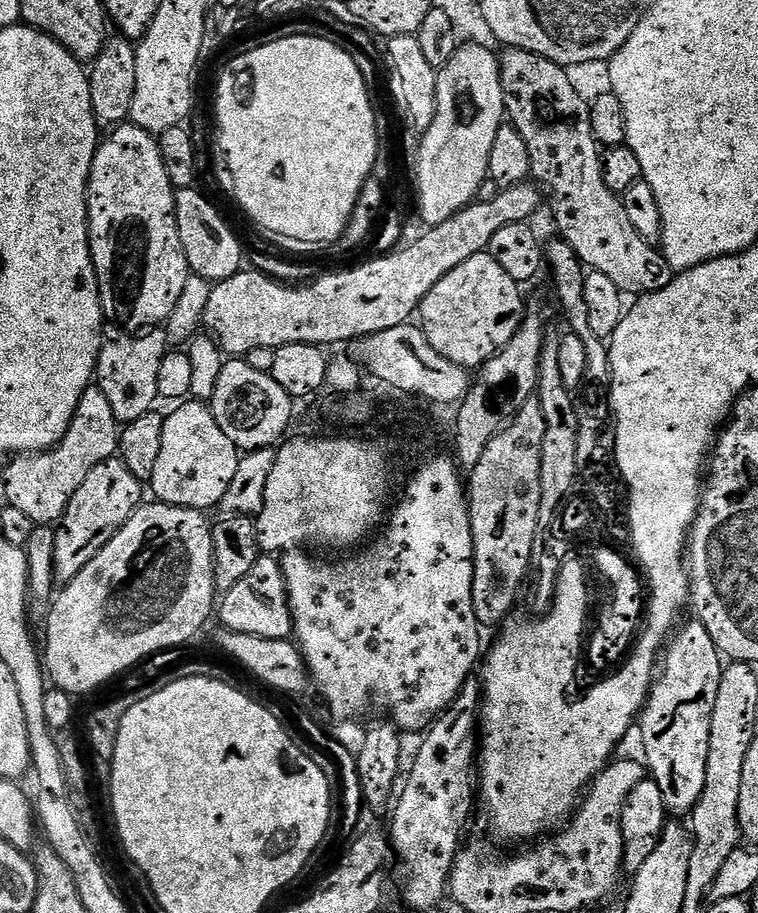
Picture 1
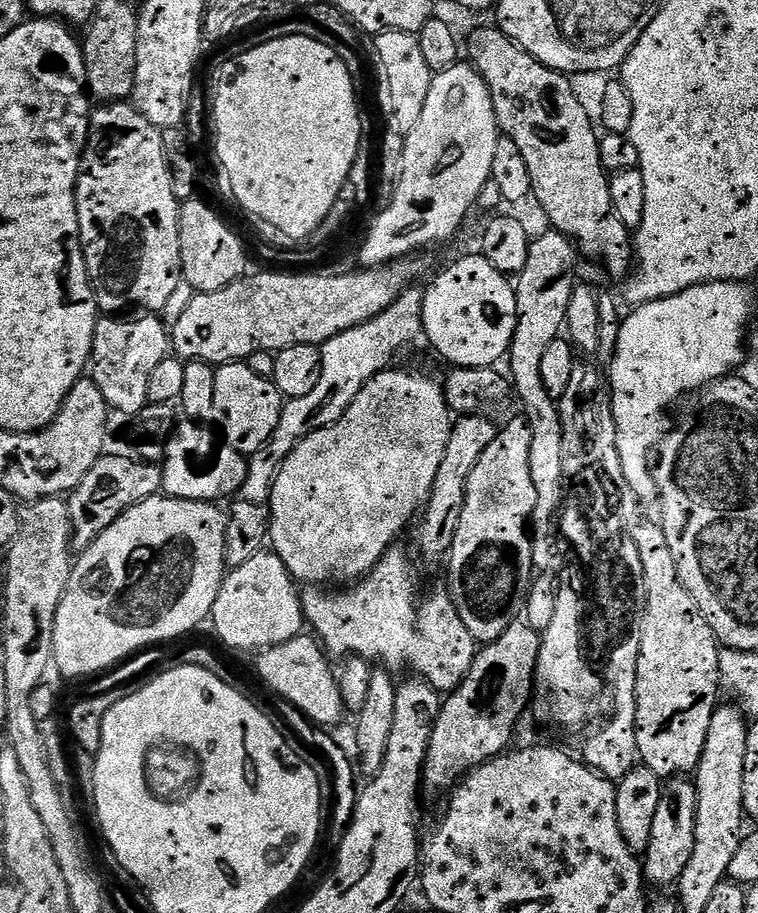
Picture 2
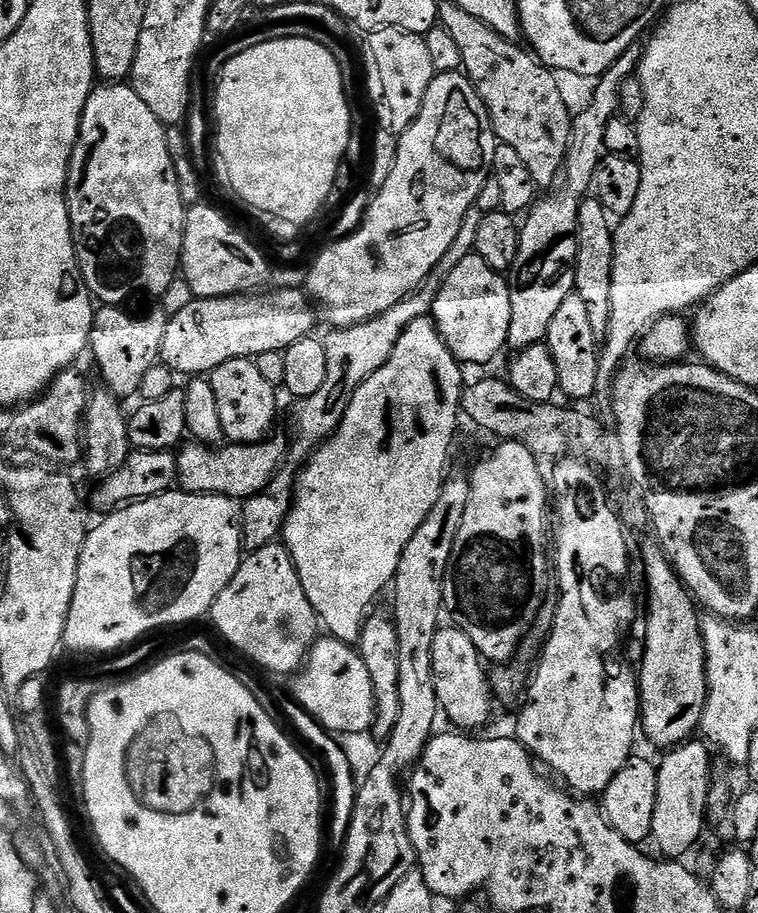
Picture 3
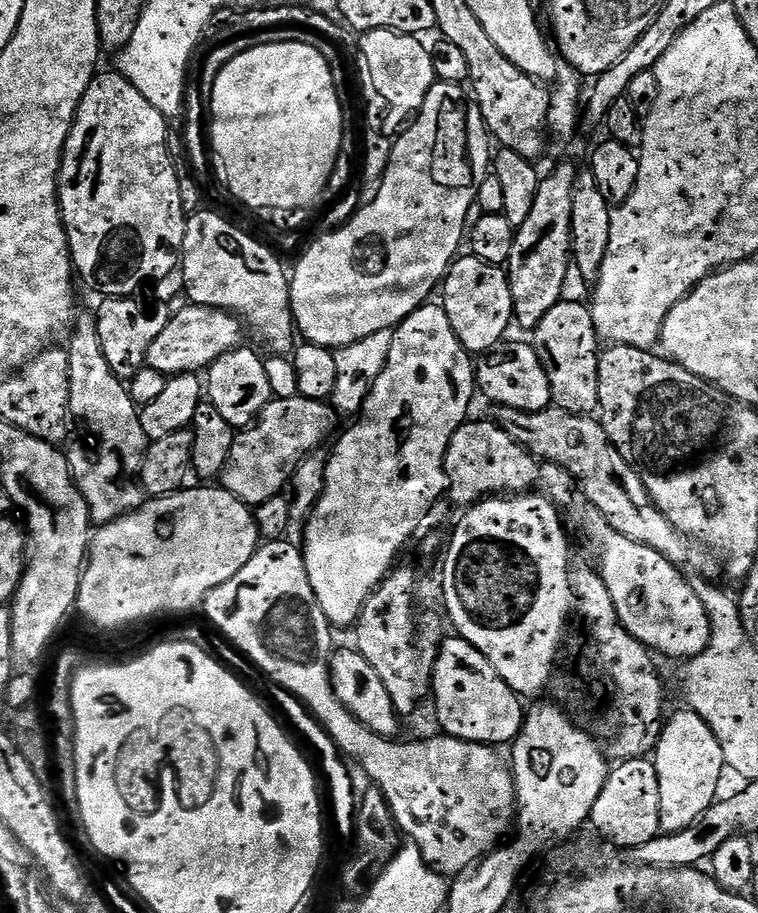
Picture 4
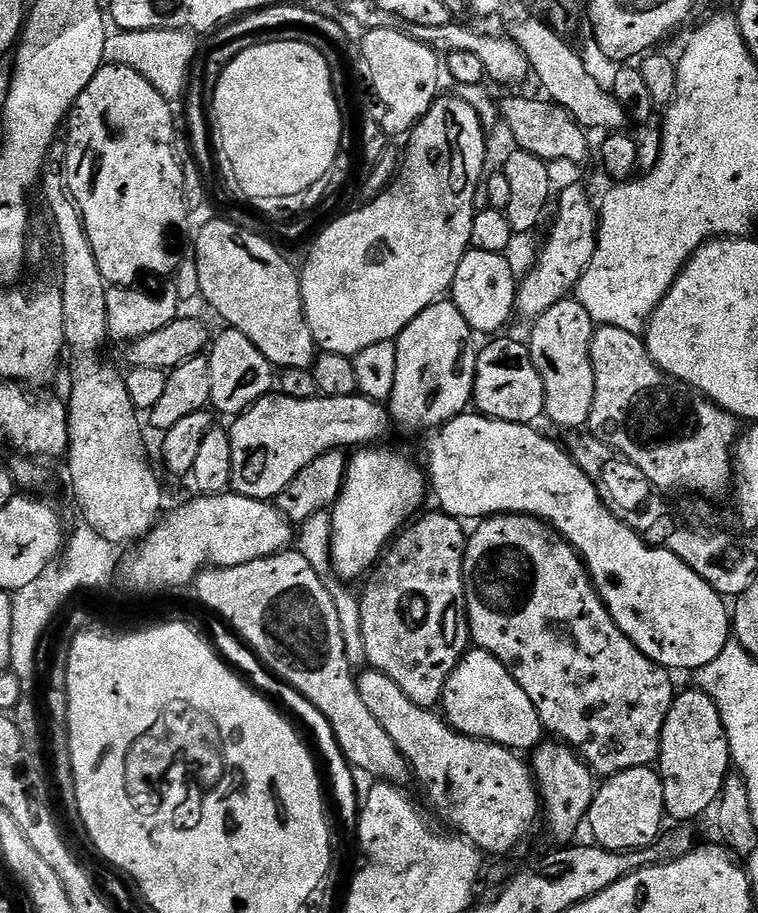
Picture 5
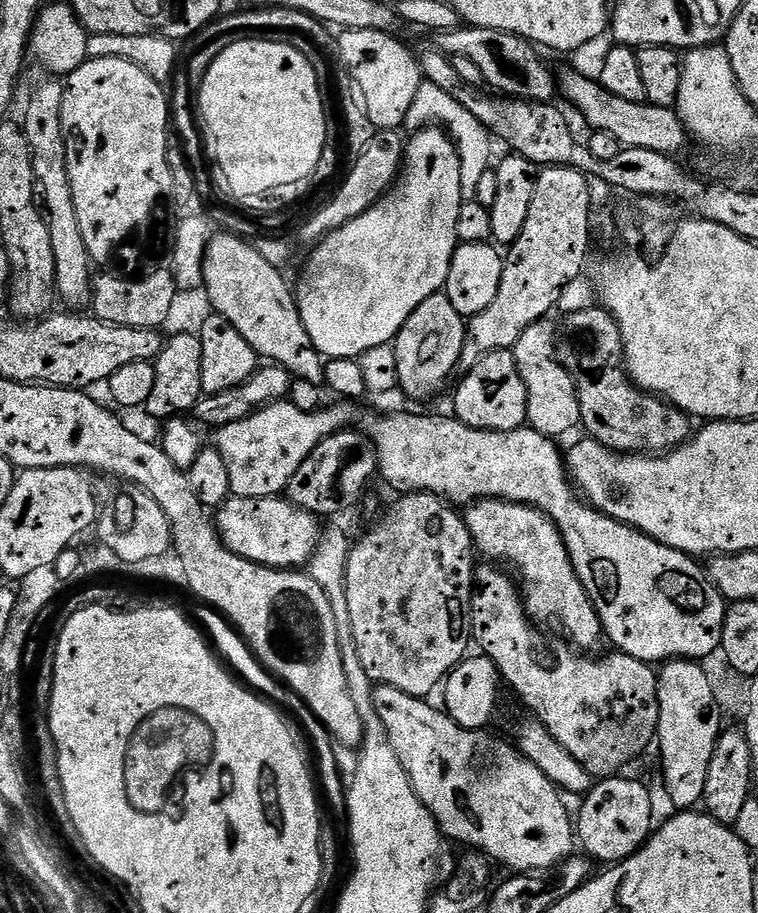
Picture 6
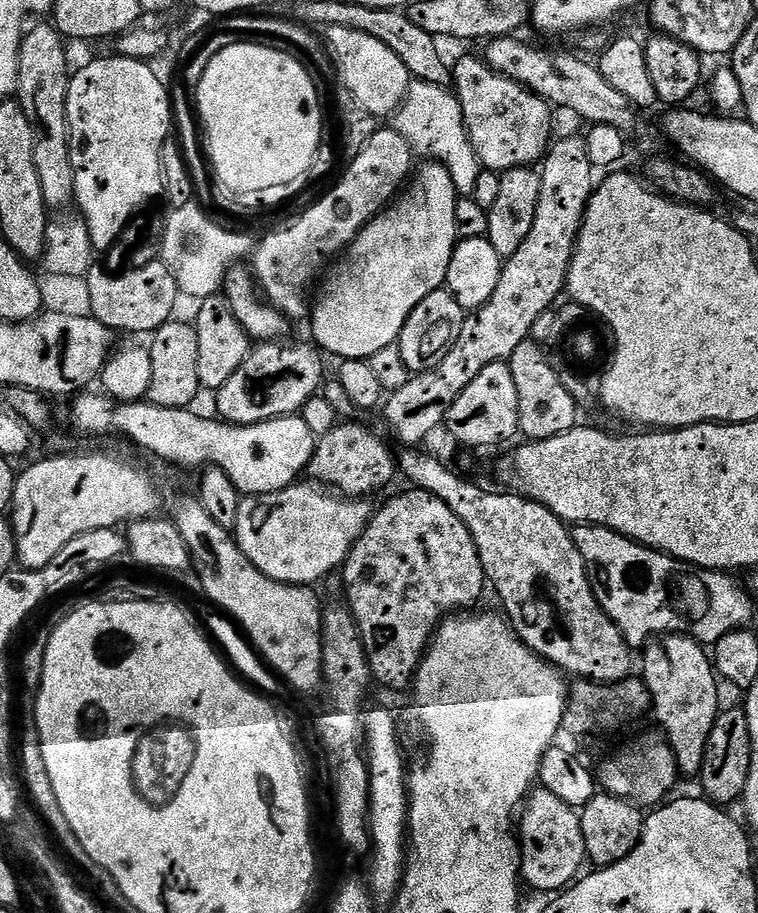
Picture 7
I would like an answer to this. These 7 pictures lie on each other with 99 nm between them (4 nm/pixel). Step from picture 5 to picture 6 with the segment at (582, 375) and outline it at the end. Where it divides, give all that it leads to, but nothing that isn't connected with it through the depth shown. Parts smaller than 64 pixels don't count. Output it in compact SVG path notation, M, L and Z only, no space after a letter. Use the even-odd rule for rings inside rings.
M545 318L530 326L530 330L526 330L522 338L518 338L516 347L511 351L518 362L518 374L522 374L522 382L526 382L528 391L527 427L549 438L561 438L572 427L580 424L580 403L576 383L556 355L558 328L550 321L551 319Z

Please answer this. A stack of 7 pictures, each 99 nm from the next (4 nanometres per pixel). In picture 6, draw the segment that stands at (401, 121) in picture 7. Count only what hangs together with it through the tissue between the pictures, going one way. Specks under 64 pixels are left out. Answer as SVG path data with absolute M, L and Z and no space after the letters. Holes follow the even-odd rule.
M424 82L418 90L418 98L414 98L414 106L410 106L410 114L406 114L403 127L421 130L433 126L443 128L456 144L462 170L462 198L465 202L475 200L482 178L494 164L494 159L492 160L494 140L488 128L482 126L482 122L478 122L478 118L474 118L474 114L470 114L470 110L466 110L462 102L454 102L454 98L446 94L446 90L438 90L438 86Z

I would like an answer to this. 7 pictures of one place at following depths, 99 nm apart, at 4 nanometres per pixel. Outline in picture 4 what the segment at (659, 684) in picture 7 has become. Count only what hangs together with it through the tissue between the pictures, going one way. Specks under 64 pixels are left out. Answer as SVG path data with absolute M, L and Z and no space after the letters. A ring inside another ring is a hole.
M691 710L676 712L672 717L670 716L663 721L654 749L654 763L658 770L658 795L662 801L660 831L664 834L686 830L686 826L690 826L690 822L694 822L707 808L716 803L718 799L716 791L720 788L720 779L724 774L726 775L722 747L702 717Z

